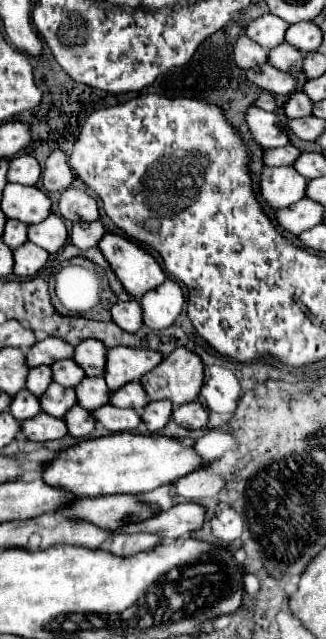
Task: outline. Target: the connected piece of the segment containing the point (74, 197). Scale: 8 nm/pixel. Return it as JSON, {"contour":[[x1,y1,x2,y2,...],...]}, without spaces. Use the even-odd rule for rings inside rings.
{"contour":[[69,187,61,193,59,211,65,219,69,219,73,223,99,219,99,205,97,205,95,197,91,197,87,191,75,189,75,187]]}

